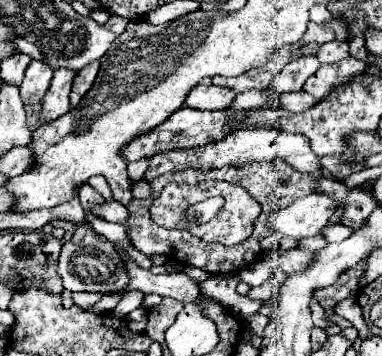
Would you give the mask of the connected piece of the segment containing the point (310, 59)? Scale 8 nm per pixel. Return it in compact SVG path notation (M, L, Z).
M306 55L306 57L300 57L300 59L294 59L290 61L280 73L278 77L272 81L270 85L270 91L274 93L272 99L266 103L266 107L280 107L280 99L278 95L286 93L286 91L298 91L302 89L304 81L316 73L316 69L320 67L320 61L316 55Z

